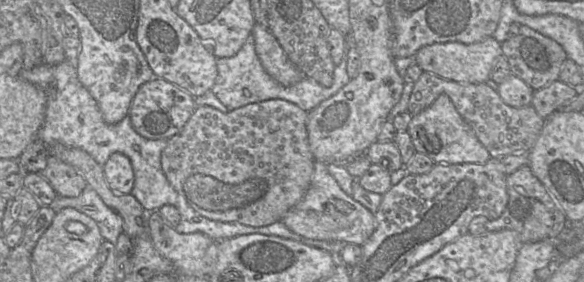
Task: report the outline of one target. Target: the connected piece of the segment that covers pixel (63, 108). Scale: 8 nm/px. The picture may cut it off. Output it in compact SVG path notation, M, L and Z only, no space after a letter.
M68 60L57 65L41 64L32 69L23 68L19 76L38 86L46 95L45 116L38 132L38 139L46 145L61 143L81 149L87 152L101 167L113 153L121 153L128 157L134 172L131 195L147 212L157 211L165 205L175 207L180 213L180 221L174 228L178 233L202 233L213 240L247 234L263 234L301 243L302 236L288 229L282 221L262 227L251 227L239 223L213 221L196 213L187 201L173 189L162 170L161 155L167 145L167 140L149 140L140 136L134 130L129 114L117 124L105 123L96 101L79 82L75 66Z

